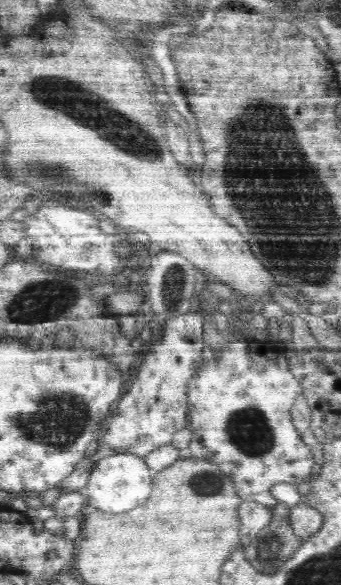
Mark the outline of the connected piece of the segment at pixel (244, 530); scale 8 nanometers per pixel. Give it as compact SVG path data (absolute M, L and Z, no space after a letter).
M241 501L238 506L238 515L241 546L246 547L255 540L257 533L270 523L272 509L257 501Z

